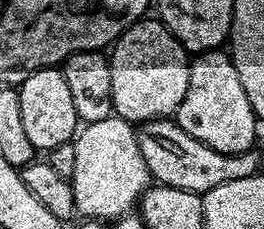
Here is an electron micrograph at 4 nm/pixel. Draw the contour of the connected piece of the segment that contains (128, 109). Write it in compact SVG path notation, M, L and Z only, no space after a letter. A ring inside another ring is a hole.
M145 17L133 27L127 27L110 47L113 112L133 125L175 116L178 105L182 105L182 97L186 97L190 81L189 66L189 52L185 51L163 23Z

